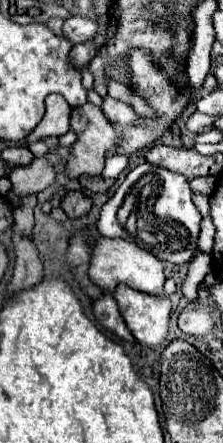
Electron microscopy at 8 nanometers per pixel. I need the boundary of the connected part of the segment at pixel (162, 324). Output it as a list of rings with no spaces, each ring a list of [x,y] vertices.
[[[118,285],[114,289],[114,299],[118,303],[120,315],[130,327],[138,343],[148,347],[158,347],[168,333],[170,323],[170,299],[150,293],[140,293],[128,285]]]

